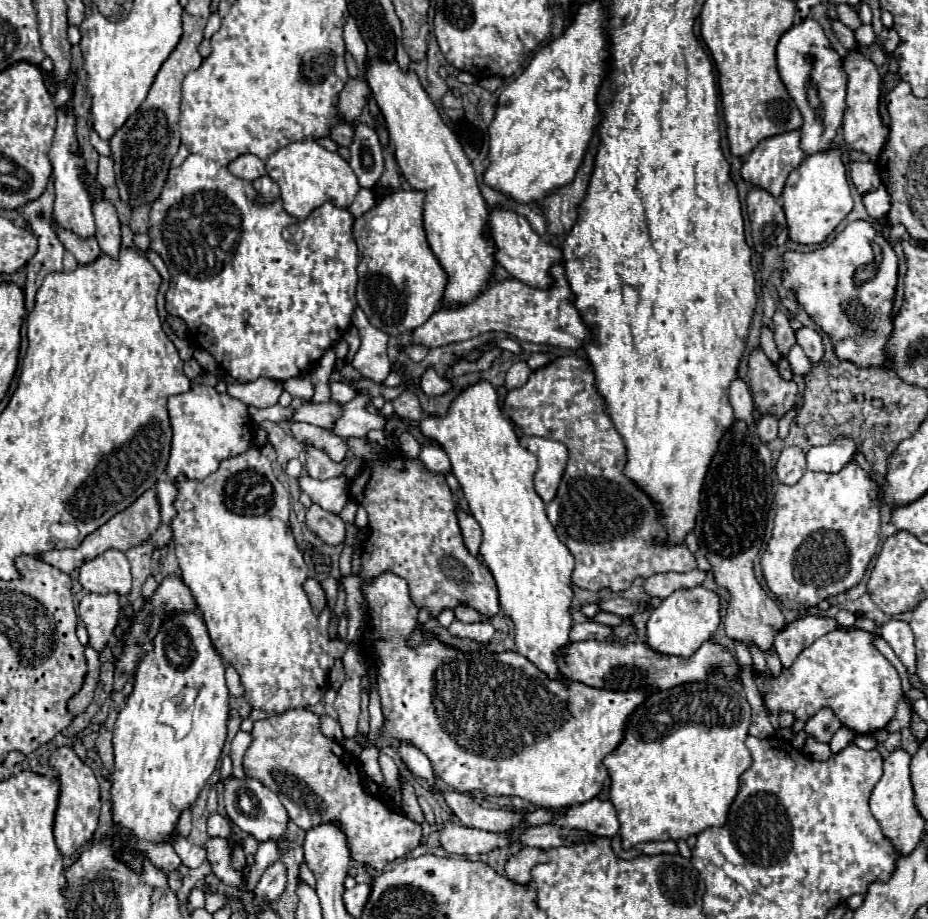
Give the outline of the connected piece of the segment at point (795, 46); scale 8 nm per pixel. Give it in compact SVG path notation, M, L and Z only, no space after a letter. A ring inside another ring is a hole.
M806 18L798 26L792 26L788 32L782 34L778 48L776 48L776 58L778 58L780 78L804 118L804 124L800 128L800 148L804 150L806 156L832 150L836 144L836 134L842 124L842 114L846 108L846 102L844 102L846 72L842 70L842 58L830 46L820 24L810 18ZM830 68L838 70L838 88L836 90L828 90L828 86L822 86L826 72Z

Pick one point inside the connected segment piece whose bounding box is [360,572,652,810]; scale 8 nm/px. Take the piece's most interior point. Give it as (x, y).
(491, 722)

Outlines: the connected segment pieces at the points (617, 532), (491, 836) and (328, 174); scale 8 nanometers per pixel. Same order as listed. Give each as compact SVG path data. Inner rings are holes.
M578 354L560 356L554 362L534 370L528 378L528 382L522 388L510 390L506 396L506 412L510 418L524 430L526 436L544 436L558 442L564 442L568 446L570 458L566 472L562 476L558 494L552 502L546 504L548 520L558 532L558 538L564 542L564 546L574 554L576 566L572 570L572 584L586 588L586 590L602 590L610 588L614 592L628 590L634 582L634 578L644 576L650 578L658 572L690 572L696 568L694 554L686 546L672 546L662 548L654 544L654 536L664 536L664 528L660 526L656 518L656 508L652 500L640 492L624 474L622 468L626 464L626 450L622 436L614 428L612 420L606 414L604 400L594 386L594 372L592 366L580 358Z
M444 822L440 830L446 830L446 838L440 838L442 848L450 856L460 854L486 854L498 846L510 844L510 836L498 832L486 832L480 828L466 828L456 822Z
M314 140L292 142L276 150L266 162L266 172L280 186L280 198L286 212L298 220L308 218L308 214L322 206L322 202L332 202L340 208L348 208L360 190L358 178L350 164L338 152L322 148Z

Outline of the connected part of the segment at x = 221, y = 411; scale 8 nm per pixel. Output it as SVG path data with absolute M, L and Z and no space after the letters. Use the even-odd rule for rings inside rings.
M194 386L188 392L168 398L168 414L172 424L172 450L166 474L174 482L178 474L204 480L218 470L224 458L238 456L252 446L252 418L248 406L228 394L216 392L212 386Z

